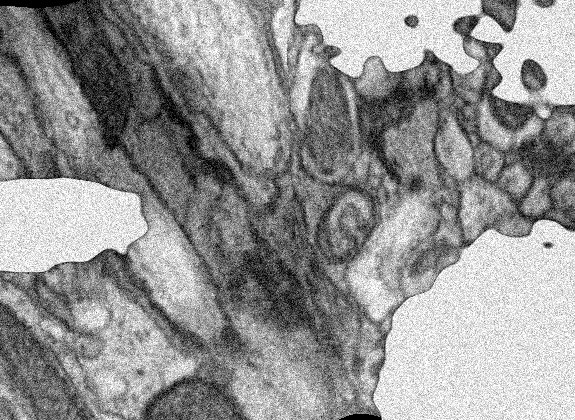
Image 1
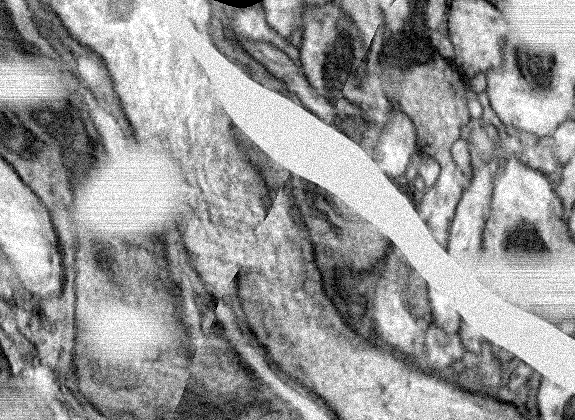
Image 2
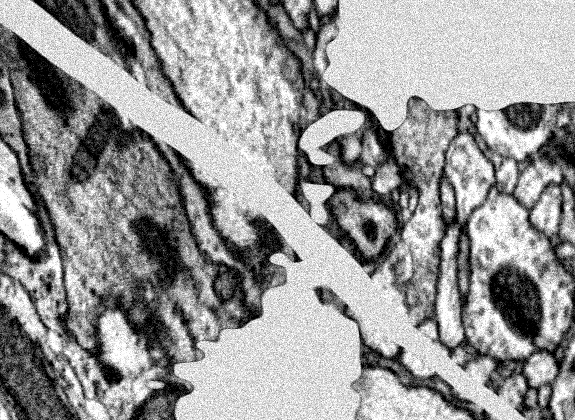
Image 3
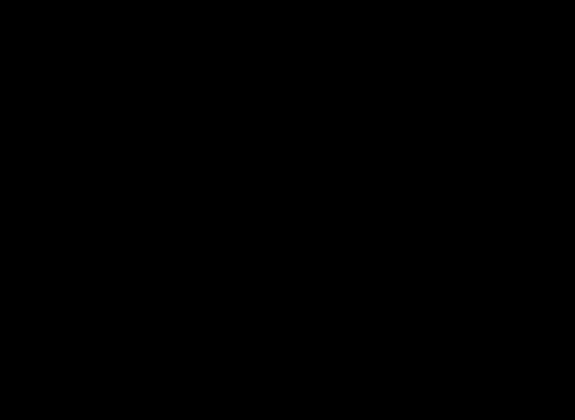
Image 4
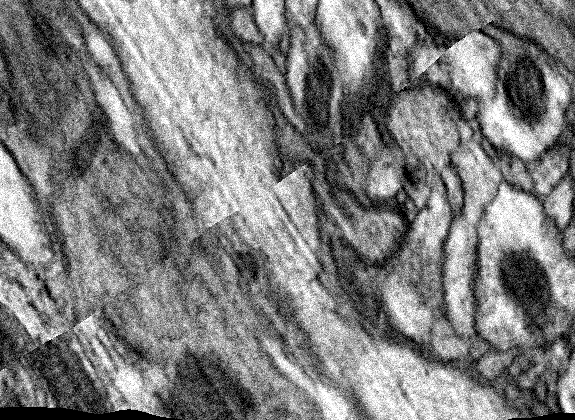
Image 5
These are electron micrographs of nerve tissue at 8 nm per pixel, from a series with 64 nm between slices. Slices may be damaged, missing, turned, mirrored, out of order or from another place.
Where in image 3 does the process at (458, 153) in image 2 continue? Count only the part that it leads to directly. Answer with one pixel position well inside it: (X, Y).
(449, 205)

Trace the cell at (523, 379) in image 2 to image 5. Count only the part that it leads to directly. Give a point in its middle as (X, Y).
(530, 377)

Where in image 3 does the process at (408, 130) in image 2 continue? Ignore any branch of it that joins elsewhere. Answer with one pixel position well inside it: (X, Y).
(388, 177)

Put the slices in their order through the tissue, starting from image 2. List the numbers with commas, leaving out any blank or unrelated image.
2, 5, 3, 1

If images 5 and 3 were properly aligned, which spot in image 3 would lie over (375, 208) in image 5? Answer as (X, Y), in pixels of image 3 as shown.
(371, 205)

